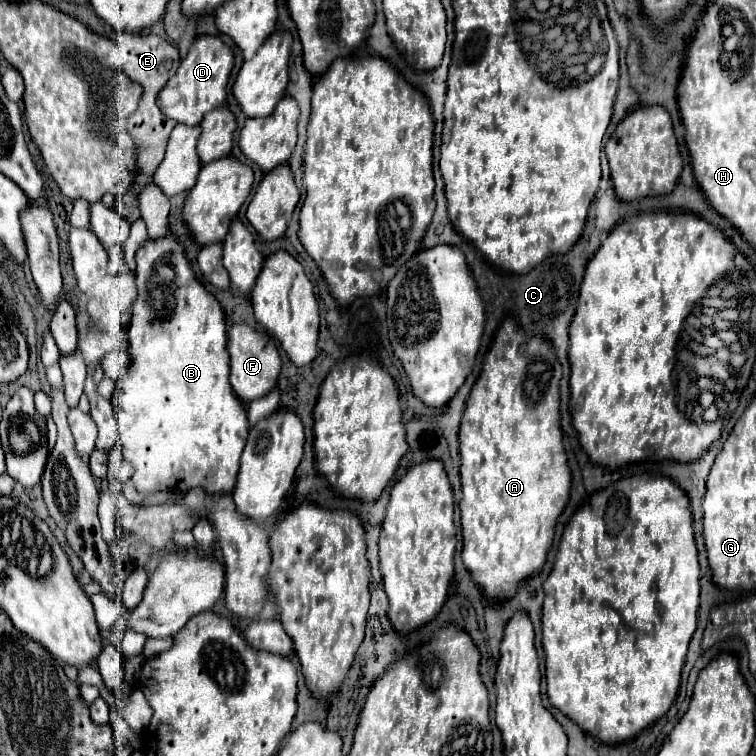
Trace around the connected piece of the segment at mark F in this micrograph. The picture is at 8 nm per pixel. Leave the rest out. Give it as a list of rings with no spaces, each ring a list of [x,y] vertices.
[[[231,324],[227,330],[227,352],[231,358],[229,382],[241,400],[255,400],[277,386],[281,358],[277,348],[271,348],[267,336],[261,336],[247,324]]]

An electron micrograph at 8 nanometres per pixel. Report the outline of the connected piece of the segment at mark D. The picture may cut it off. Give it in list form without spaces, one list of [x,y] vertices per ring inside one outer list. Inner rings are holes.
[[[197,36],[189,46],[187,56],[181,60],[175,76],[159,92],[161,112],[187,126],[199,124],[207,112],[225,102],[229,74],[233,66],[233,50],[219,36]]]

